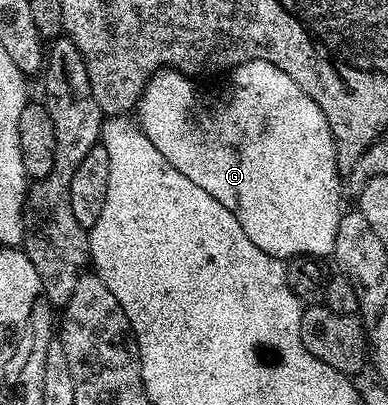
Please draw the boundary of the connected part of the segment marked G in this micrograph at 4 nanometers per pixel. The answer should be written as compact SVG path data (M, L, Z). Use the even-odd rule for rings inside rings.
M245 61L229 74L230 94L222 109L210 114L198 105L198 93L189 76L177 69L163 67L146 82L136 106L137 124L143 133L180 171L204 187L212 199L224 203L244 227L244 235L268 255L279 259L291 257L329 258L334 252L337 227L342 208L342 189L338 186L338 160L334 136L328 127L324 111L280 67L267 61Z

